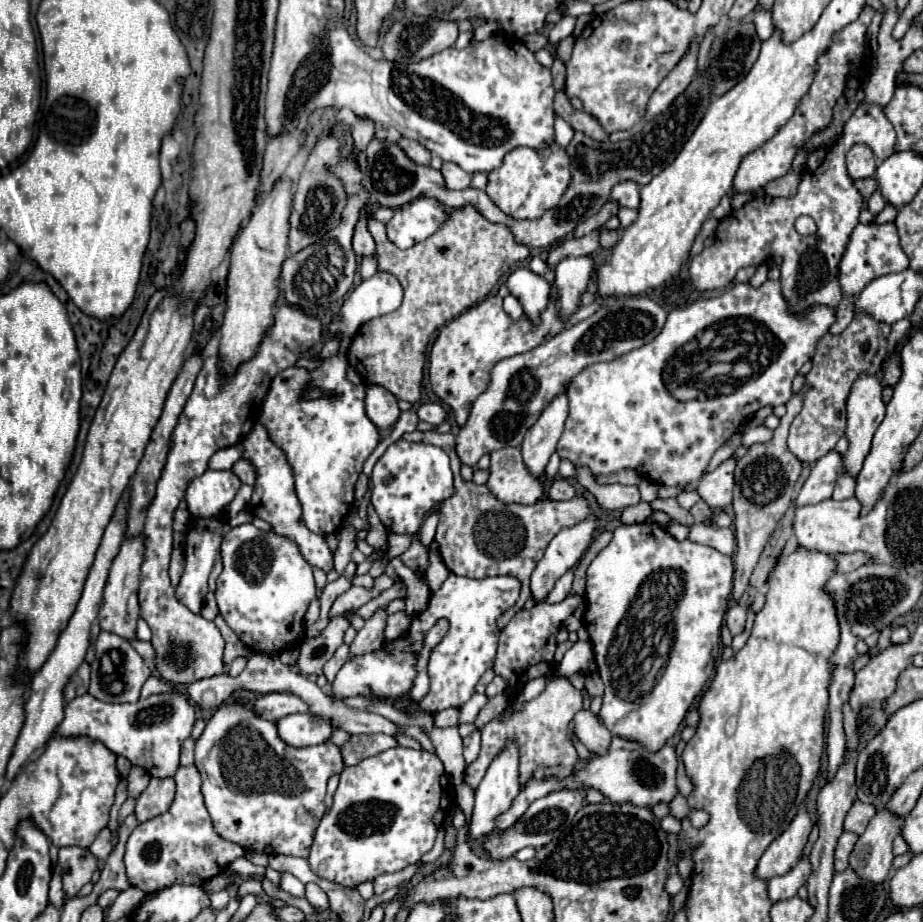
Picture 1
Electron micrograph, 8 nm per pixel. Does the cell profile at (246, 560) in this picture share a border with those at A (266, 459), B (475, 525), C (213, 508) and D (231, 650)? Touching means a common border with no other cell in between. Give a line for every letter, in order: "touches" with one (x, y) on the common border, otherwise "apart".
A: touches (295, 543)
B: apart
C: apart
D: touches (234, 632)

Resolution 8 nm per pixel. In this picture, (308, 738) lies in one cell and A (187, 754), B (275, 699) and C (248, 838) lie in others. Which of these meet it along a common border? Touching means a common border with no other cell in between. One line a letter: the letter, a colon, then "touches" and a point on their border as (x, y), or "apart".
A: apart
B: touches (291, 713)
C: touches (292, 745)

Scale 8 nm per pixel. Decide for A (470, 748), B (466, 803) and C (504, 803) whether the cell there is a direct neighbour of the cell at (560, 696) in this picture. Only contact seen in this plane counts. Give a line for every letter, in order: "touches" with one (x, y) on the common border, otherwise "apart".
A: touches (479, 750)
B: touches (469, 785)
C: touches (495, 757)

